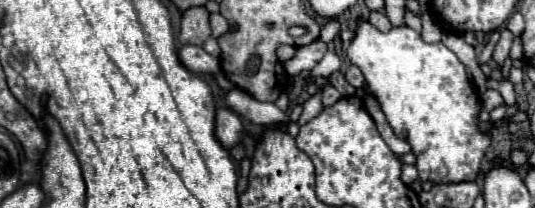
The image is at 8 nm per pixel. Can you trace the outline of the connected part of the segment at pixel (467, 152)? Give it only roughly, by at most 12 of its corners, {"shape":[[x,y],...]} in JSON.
{"shape":[[359,20],[347,56],[423,182],[477,178],[491,138],[443,42]]}

